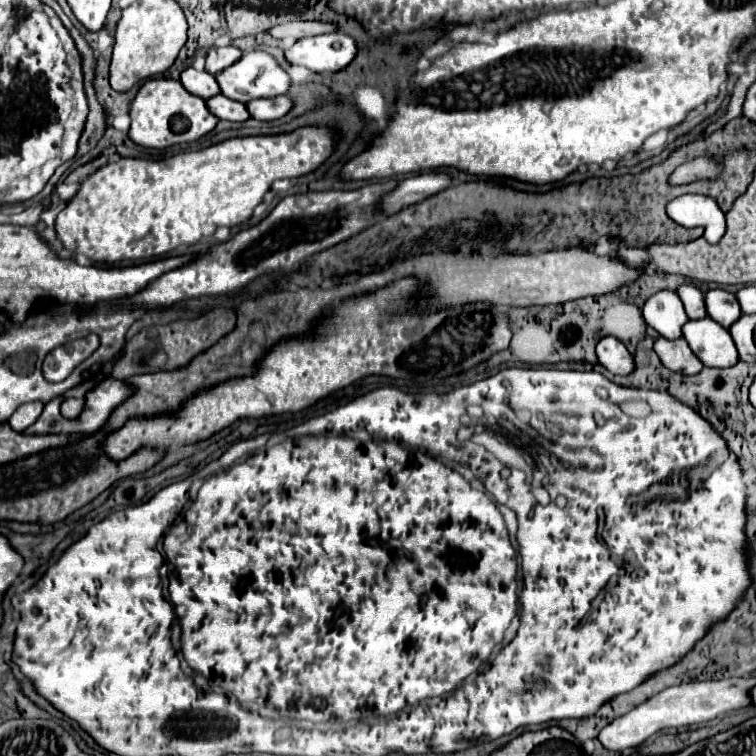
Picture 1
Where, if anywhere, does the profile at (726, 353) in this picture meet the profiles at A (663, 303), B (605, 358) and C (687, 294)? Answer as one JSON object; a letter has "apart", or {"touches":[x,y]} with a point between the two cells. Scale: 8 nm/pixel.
{"A":{"touches":[682,326]},"B":"apart","C":{"touches":[698,319]}}

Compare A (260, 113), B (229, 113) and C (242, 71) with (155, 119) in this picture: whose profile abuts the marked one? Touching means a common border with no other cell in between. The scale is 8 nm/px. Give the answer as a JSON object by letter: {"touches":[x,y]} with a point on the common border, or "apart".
{"A":"apart","B":{"touches":[211,111]},"C":"apart"}

